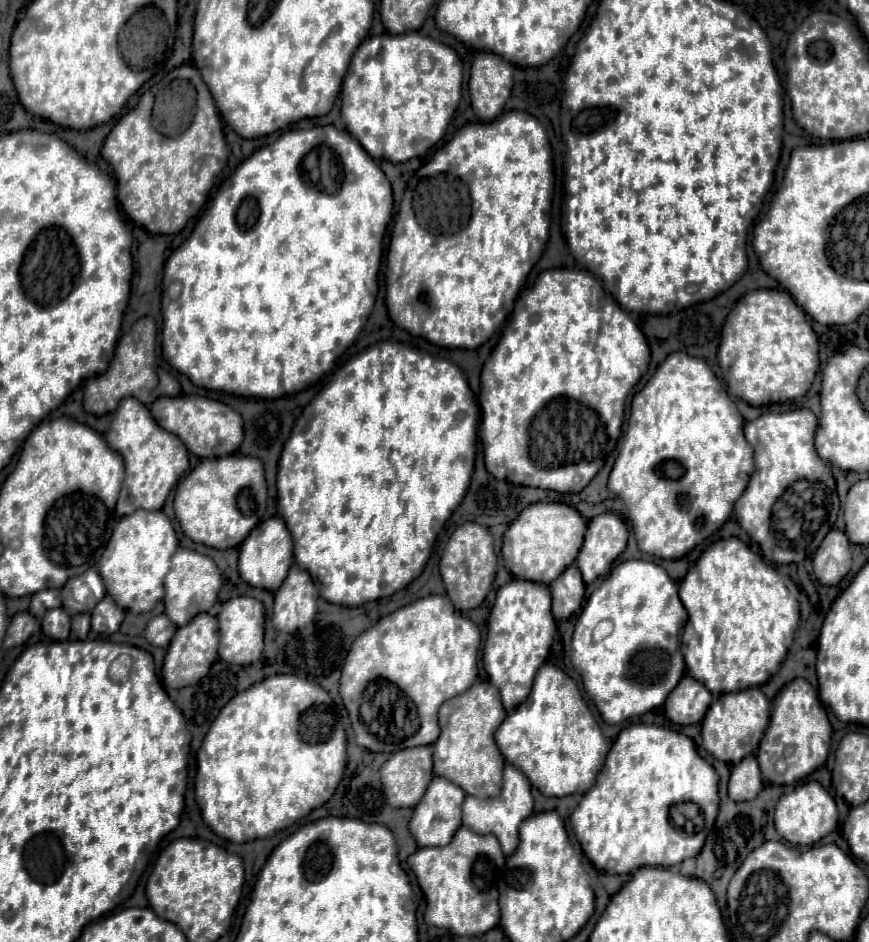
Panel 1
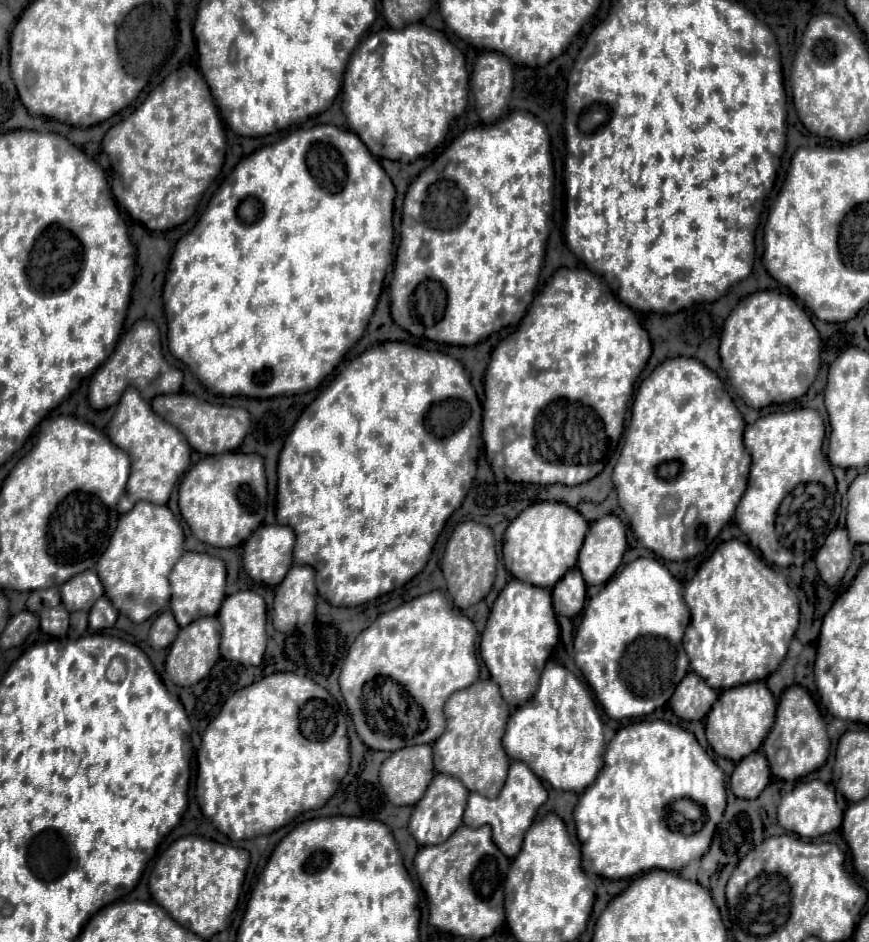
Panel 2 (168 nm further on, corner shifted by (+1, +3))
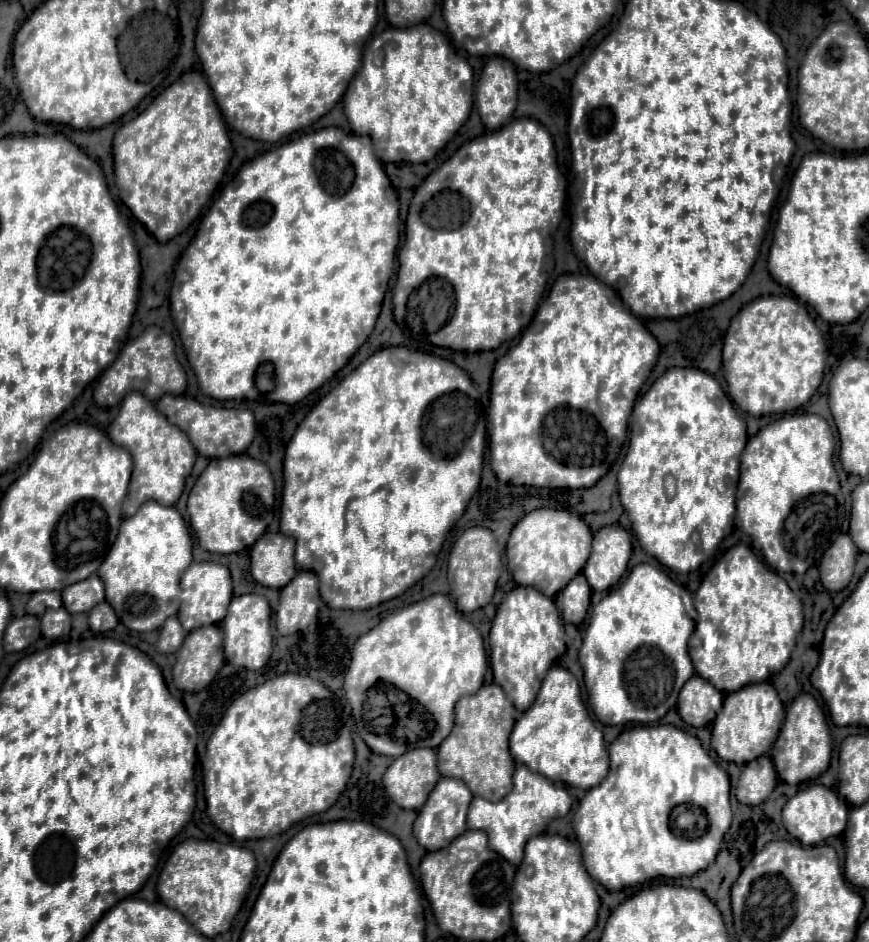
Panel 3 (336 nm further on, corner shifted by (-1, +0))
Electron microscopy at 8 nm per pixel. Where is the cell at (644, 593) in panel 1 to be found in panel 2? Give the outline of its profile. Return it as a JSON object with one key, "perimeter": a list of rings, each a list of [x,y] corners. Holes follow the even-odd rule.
{"perimeter":[[[641,557],[627,563],[623,571],[613,575],[605,587],[589,599],[575,633],[575,665],[611,719],[643,717],[669,701],[677,683],[689,671],[689,659],[681,643],[687,625],[689,609],[683,599],[682,584],[657,559]]]}

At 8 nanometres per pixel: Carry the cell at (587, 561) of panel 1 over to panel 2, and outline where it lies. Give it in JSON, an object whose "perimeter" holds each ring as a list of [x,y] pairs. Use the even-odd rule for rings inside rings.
{"perimeter":[[[605,515],[591,523],[577,561],[585,583],[603,585],[621,565],[625,549],[625,527],[619,517]]]}

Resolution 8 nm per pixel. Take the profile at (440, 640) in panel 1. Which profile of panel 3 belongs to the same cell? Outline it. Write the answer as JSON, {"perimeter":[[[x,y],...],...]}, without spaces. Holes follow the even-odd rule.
{"perimeter":[[[435,594],[389,614],[355,642],[343,690],[351,704],[357,732],[367,742],[367,746],[377,754],[395,758],[411,748],[423,748],[423,738],[427,738],[427,746],[439,746],[453,728],[457,700],[467,694],[475,694],[483,684],[485,672],[487,654],[483,636],[471,622],[463,618],[449,596]]]}

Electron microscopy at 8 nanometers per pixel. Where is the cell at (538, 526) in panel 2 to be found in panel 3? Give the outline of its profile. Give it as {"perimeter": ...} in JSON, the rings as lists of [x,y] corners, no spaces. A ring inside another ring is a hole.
{"perimeter":[[[541,508],[525,514],[507,540],[507,568],[521,586],[533,586],[547,596],[555,596],[575,574],[579,574],[591,554],[593,533],[581,516],[567,510]]]}

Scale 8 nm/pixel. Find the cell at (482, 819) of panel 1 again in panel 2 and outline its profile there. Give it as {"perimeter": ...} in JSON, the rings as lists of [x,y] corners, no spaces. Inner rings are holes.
{"perimeter":[[[513,761],[511,767],[509,767],[509,775],[507,775],[505,787],[501,789],[501,793],[495,799],[483,797],[479,793],[469,793],[465,815],[463,815],[463,823],[469,825],[469,827],[491,825],[493,841],[497,843],[497,847],[507,857],[515,857],[517,851],[521,849],[525,831],[533,823],[533,817],[535,817],[539,805],[543,805],[545,801],[547,801],[547,791],[543,787],[543,783],[533,775],[533,771],[525,763]]]}

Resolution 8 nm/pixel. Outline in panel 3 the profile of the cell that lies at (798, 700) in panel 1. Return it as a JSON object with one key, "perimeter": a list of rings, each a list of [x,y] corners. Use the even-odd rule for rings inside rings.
{"perimeter":[[[801,694],[787,706],[785,724],[771,750],[771,758],[775,762],[779,778],[787,784],[801,784],[807,780],[815,780],[829,768],[831,734],[825,722],[825,714],[811,694]]]}

